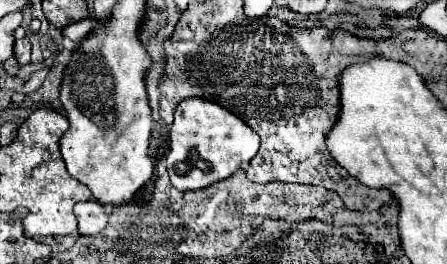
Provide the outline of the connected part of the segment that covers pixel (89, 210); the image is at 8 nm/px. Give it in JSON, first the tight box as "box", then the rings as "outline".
{"box":[75,198,109,234],"outline":[[[93,198],[85,202],[77,202],[75,216],[79,222],[79,234],[97,234],[107,226],[109,220],[105,206]]]}

